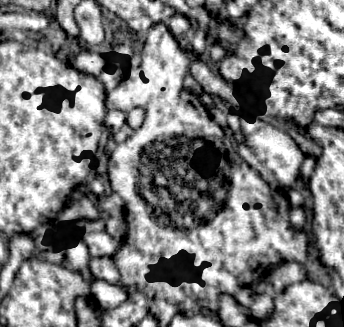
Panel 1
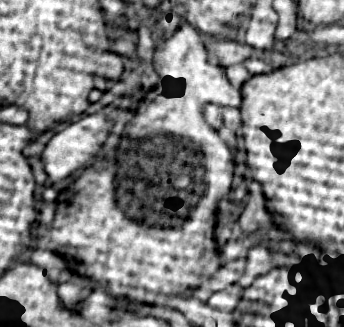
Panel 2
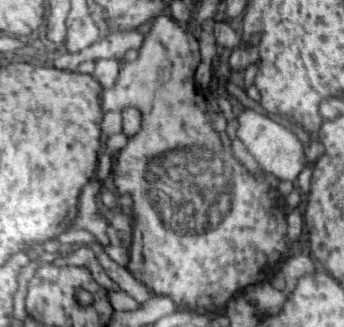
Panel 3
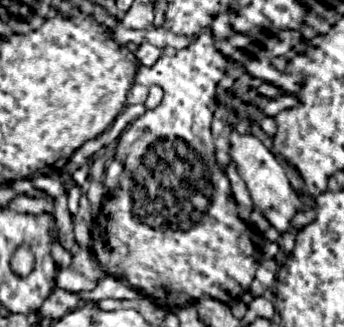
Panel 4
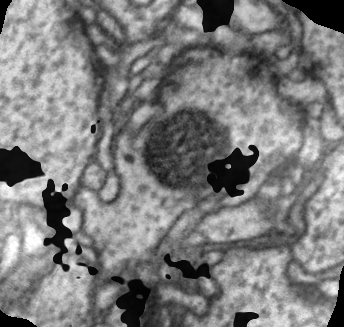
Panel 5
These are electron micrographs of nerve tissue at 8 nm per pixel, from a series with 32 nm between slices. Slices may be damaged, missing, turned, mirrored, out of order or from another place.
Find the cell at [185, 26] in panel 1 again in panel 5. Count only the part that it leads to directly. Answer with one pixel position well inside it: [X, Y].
[104, 295]

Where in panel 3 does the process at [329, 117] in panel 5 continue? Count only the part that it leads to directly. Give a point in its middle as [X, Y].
[295, 267]

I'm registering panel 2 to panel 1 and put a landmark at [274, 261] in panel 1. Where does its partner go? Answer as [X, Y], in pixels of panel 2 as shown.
[62, 251]

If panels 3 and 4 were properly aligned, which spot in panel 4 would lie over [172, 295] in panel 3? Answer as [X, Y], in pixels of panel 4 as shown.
[125, 279]

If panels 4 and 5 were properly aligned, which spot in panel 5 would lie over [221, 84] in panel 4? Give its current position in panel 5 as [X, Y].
[153, 256]

